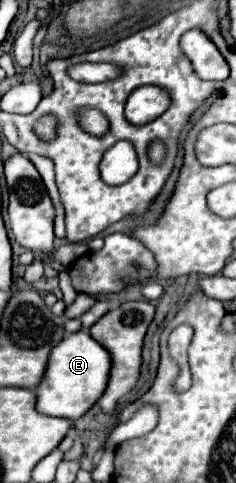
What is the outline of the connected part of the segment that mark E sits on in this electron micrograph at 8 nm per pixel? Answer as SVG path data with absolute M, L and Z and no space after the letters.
M75 332L67 334L53 350L51 360L47 362L47 376L43 376L43 384L35 388L37 394L37 410L45 416L57 416L57 418L69 418L77 420L81 418L103 394L109 378L111 358L107 350L95 342L89 332Z

